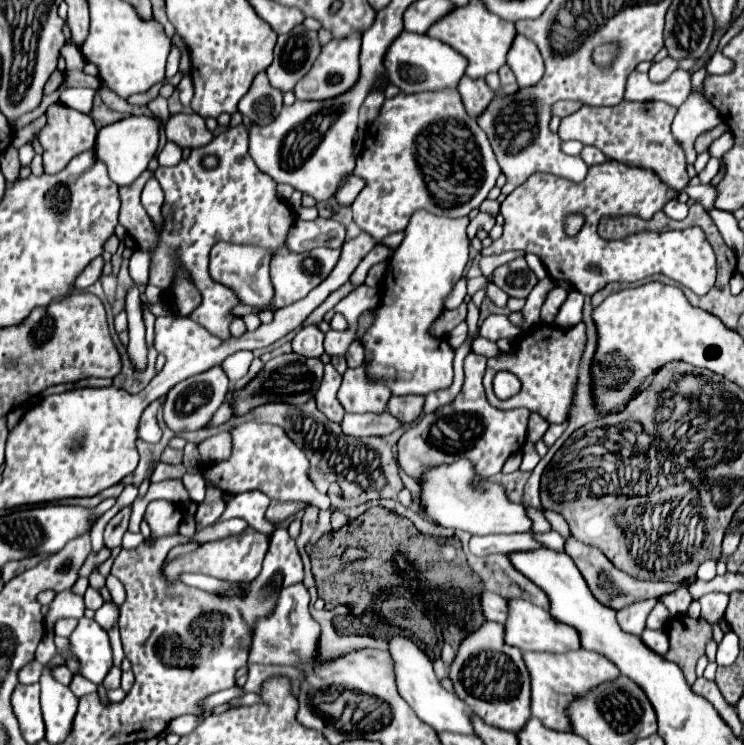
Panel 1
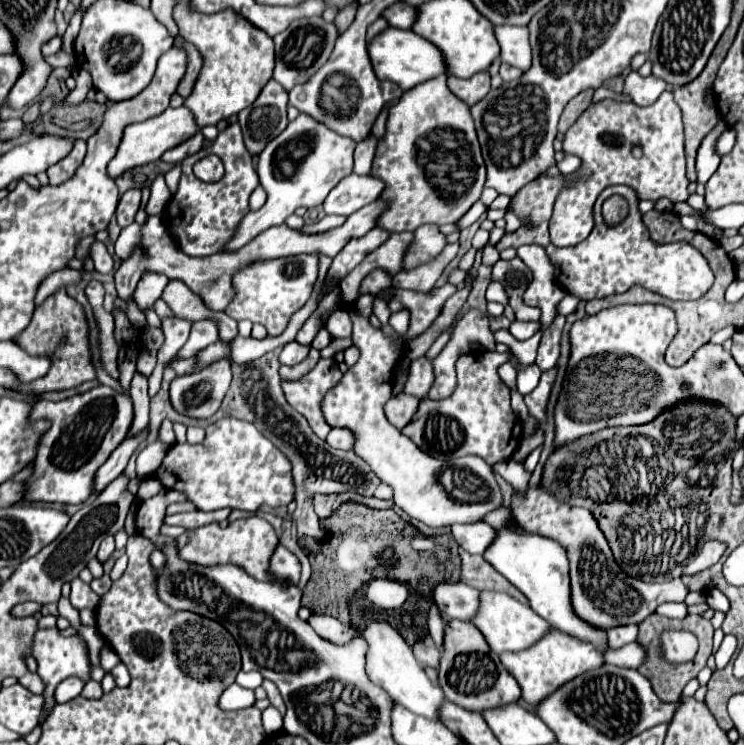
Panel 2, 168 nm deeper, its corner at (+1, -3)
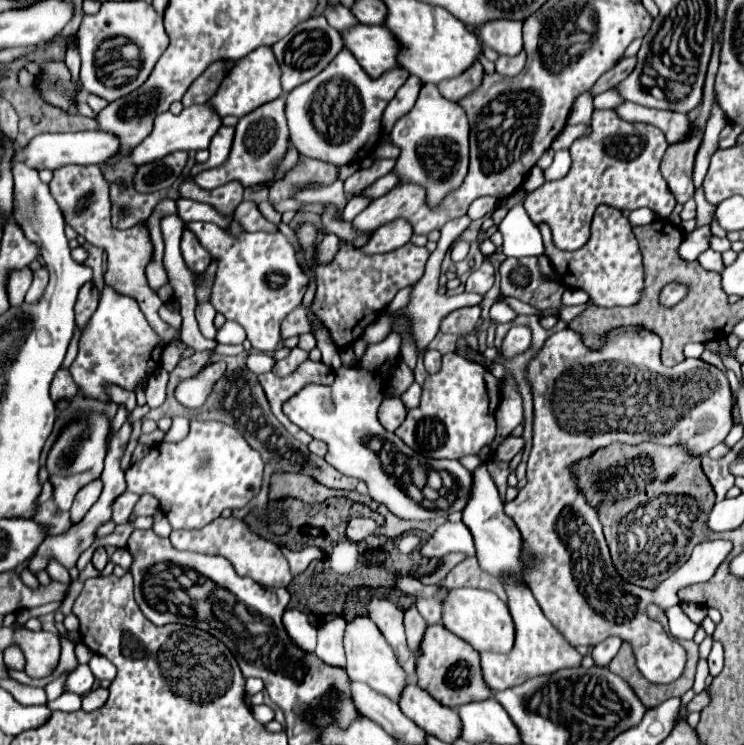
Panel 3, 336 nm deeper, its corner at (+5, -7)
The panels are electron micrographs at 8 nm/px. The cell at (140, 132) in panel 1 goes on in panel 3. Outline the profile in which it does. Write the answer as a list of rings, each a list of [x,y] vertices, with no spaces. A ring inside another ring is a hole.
[[[208,105],[186,107],[180,115],[172,115],[170,111],[166,111],[164,115],[156,117],[152,133],[140,145],[136,145],[132,149],[132,155],[128,159],[134,165],[140,165],[140,163],[152,163],[156,159],[162,159],[164,155],[170,155],[174,151],[200,151],[200,149],[208,149],[210,139],[218,131],[220,125],[222,125],[220,117]]]

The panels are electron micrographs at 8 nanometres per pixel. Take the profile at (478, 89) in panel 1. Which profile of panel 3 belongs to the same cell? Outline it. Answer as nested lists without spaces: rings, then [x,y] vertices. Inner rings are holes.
[[[476,61],[460,77],[438,83],[438,89],[440,89],[442,97],[446,97],[450,101],[460,101],[460,99],[464,99],[464,95],[470,95],[472,91],[476,91],[476,87],[480,87],[482,79],[484,79],[484,69],[482,69],[480,61]]]

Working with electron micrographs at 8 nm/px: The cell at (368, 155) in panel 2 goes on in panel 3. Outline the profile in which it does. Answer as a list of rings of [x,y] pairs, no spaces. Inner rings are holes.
[[[336,180],[332,185],[322,189],[307,189],[297,193],[294,199],[302,201],[303,203],[332,203],[336,205],[340,212],[343,212],[347,204],[344,193],[344,182]]]

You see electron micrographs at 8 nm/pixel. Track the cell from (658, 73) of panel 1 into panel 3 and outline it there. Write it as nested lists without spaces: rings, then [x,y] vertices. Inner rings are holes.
[[[610,87],[608,91],[594,97],[594,107],[596,109],[616,109],[618,103],[622,103],[622,101],[624,101],[624,97],[620,95],[618,87]]]

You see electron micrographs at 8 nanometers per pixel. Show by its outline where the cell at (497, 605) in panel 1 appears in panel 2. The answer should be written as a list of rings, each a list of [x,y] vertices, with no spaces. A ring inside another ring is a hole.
[[[438,583],[432,591],[432,599],[444,617],[460,621],[472,619],[478,607],[478,595],[480,591],[464,583]]]

